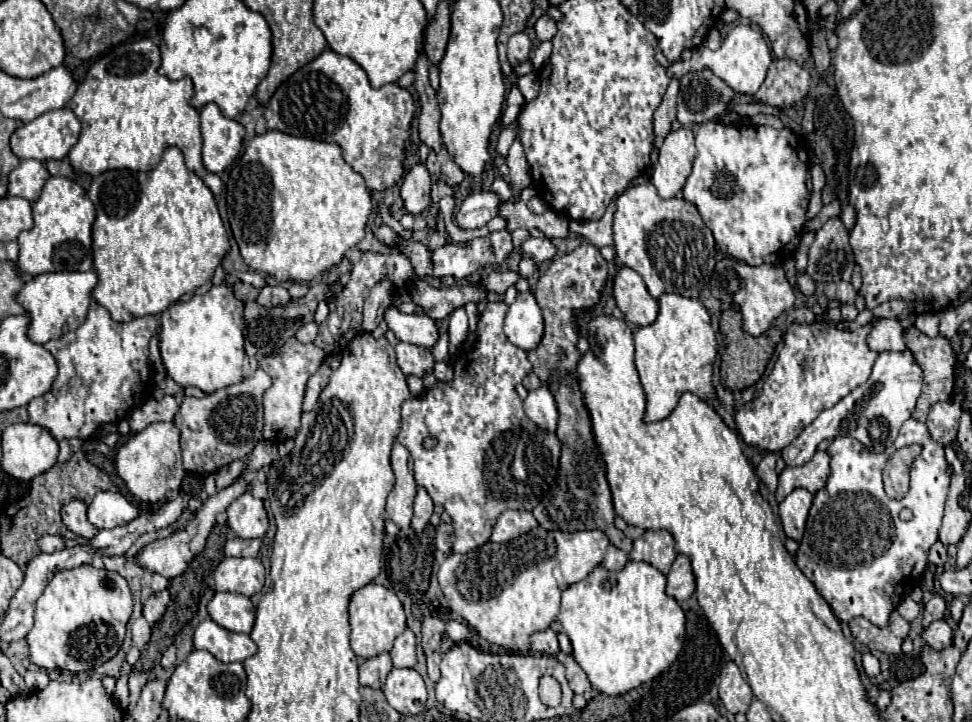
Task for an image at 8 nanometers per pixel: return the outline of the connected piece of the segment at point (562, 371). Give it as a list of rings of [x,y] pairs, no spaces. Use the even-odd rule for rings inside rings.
[[[583,242],[577,250],[569,252],[567,256],[553,258],[547,270],[541,274],[535,288],[535,300],[541,306],[545,318],[545,334],[539,346],[529,350],[527,356],[529,362],[533,364],[533,372],[539,376],[541,384],[551,390],[559,408],[557,436],[561,440],[561,466],[559,466],[559,478],[555,480],[551,494],[547,494],[545,500],[539,502],[537,508],[533,508],[533,516],[545,530],[555,528],[555,524],[559,526],[559,530],[571,530],[571,532],[585,528],[603,530],[609,536],[611,544],[629,554],[633,550],[633,540],[613,526],[613,502],[605,478],[605,466],[599,448],[595,444],[591,432],[591,420],[583,406],[583,398],[575,376],[575,366],[581,354],[575,348],[577,330],[573,322],[573,312],[591,308],[599,300],[605,280],[607,280],[607,262],[603,260],[599,248]]]

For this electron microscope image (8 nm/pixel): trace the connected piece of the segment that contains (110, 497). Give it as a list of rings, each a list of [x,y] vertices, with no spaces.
[[[97,492],[93,502],[89,504],[87,518],[89,522],[103,530],[103,528],[115,528],[125,526],[131,520],[137,518],[137,508],[127,502],[127,498],[119,492]]]

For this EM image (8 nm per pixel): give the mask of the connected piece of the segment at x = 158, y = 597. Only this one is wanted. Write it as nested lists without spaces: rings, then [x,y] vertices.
[[[167,590],[151,594],[143,604],[143,616],[147,618],[147,622],[155,624],[163,616],[167,604],[169,604],[169,592]]]

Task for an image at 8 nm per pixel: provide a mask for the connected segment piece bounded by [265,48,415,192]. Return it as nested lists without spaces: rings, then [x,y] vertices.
[[[329,48],[323,50],[323,54],[317,56],[313,62],[299,68],[291,78],[287,78],[277,88],[277,92],[269,100],[269,106],[265,108],[267,128],[279,130],[291,136],[303,136],[303,138],[313,138],[321,142],[335,142],[337,146],[341,146],[343,160],[357,174],[365,178],[365,184],[369,190],[377,190],[377,192],[391,188],[403,176],[403,162],[405,162],[403,142],[409,138],[409,126],[411,126],[413,114],[415,114],[413,96],[405,88],[399,88],[397,84],[385,84],[379,90],[371,88],[369,78],[359,64]]]

